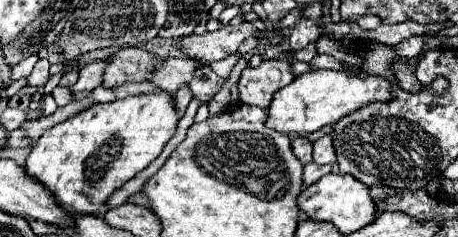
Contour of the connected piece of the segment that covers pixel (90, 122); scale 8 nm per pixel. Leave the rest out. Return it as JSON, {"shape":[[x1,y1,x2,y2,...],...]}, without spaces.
{"shape":[[164,89,148,95,130,95,112,103,96,103,90,109,84,109,78,115,54,125,52,129,46,129,26,159,26,173,42,181,56,195,56,201,60,201,60,205,70,213,102,213,102,205,108,201,114,189,122,187,162,153,164,145,176,133,178,121,180,115,176,111,174,95]]}

